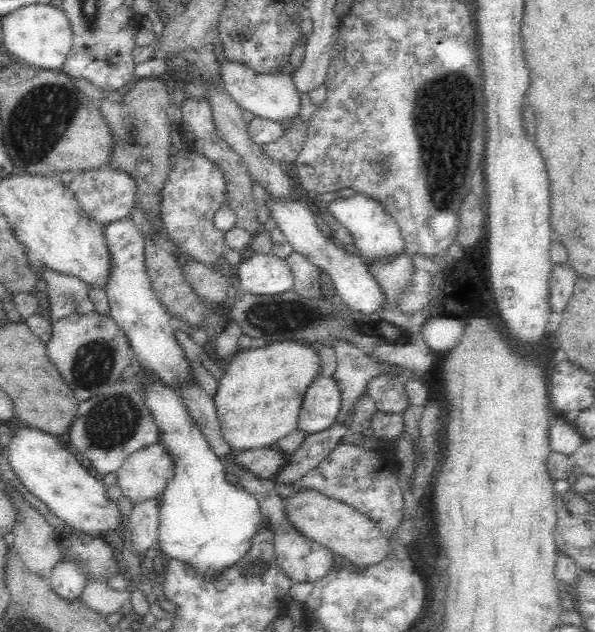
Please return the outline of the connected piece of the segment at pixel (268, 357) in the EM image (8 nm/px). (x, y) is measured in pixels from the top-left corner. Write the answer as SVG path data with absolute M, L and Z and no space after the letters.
M273 341L263 348L241 349L225 368L213 400L216 406L217 419L223 439L235 451L259 450L259 448L277 447L278 442L297 429L301 402L311 384L311 380L319 375L318 348L301 341Z

